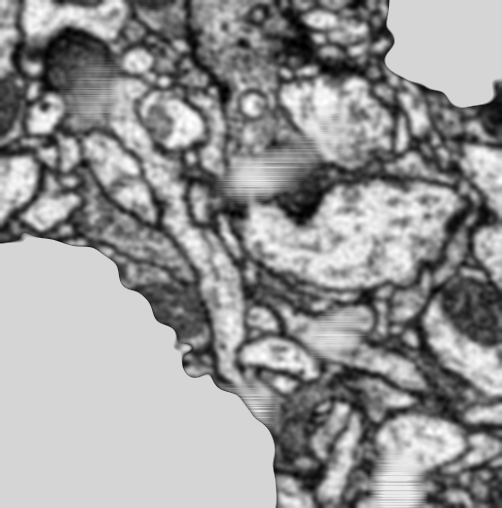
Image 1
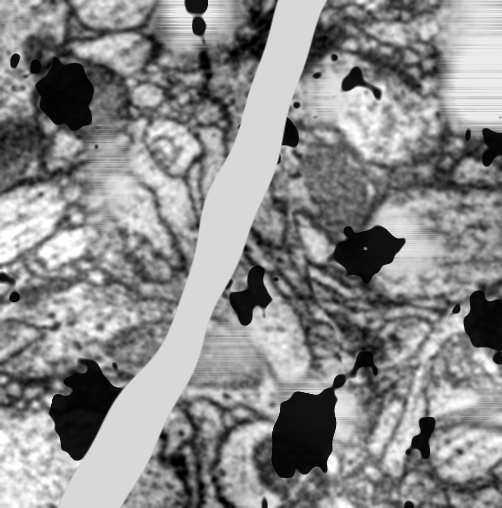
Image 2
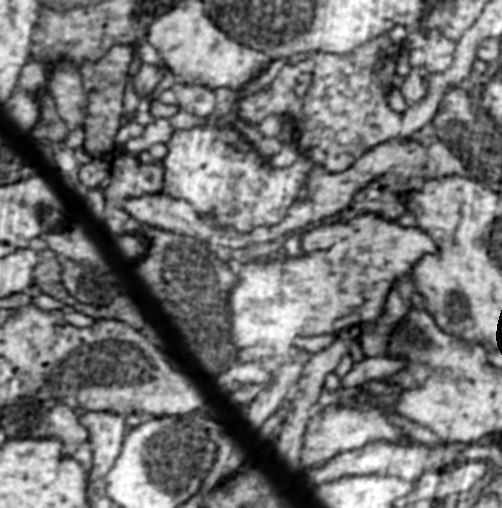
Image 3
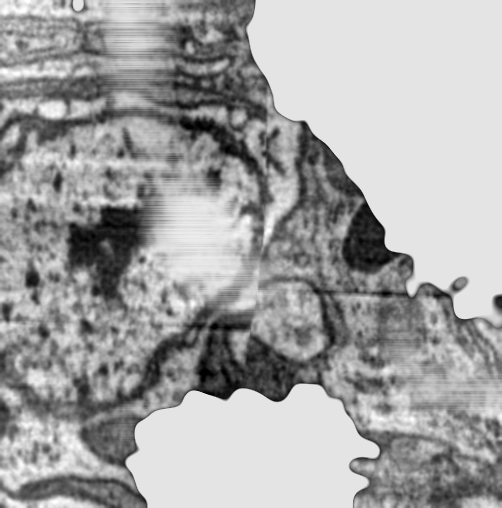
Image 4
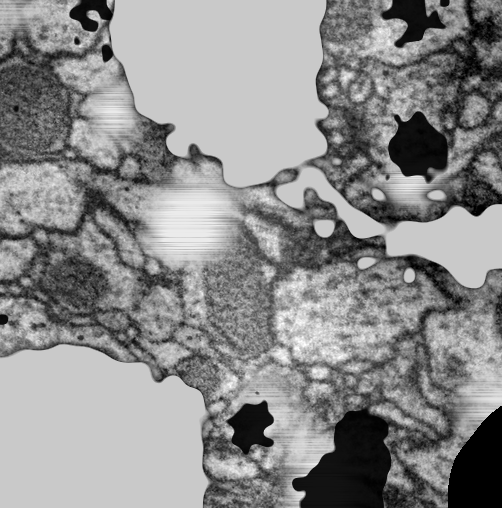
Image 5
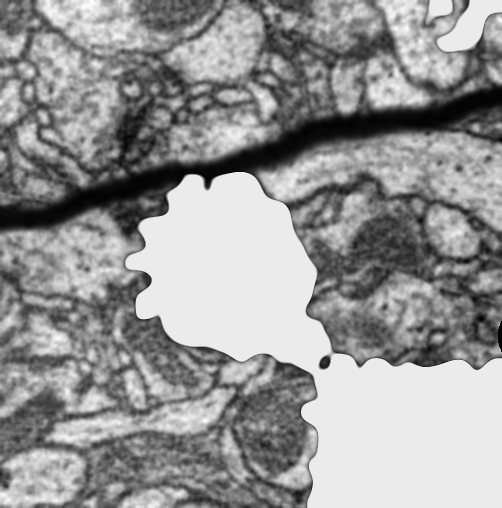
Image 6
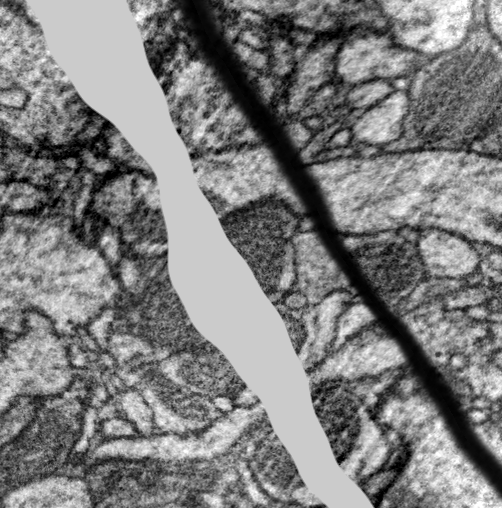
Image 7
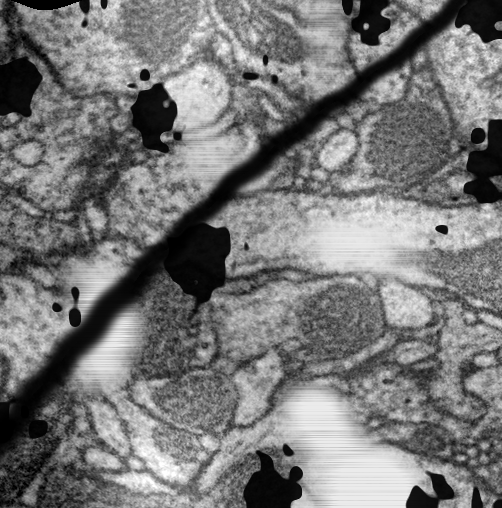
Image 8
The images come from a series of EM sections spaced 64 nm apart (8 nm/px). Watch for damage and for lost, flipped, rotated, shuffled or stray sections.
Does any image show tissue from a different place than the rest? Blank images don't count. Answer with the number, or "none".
4

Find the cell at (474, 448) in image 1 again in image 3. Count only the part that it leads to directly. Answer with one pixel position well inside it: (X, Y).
(432, 485)

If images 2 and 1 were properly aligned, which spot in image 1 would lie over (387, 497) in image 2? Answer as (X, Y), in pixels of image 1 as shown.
(335, 491)

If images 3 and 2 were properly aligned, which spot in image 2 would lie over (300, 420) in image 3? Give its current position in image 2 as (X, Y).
(428, 377)

